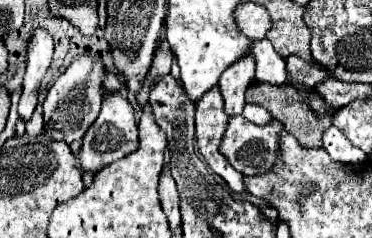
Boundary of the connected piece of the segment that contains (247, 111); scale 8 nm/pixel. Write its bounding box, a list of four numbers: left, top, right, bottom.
[243,105,271,125]

